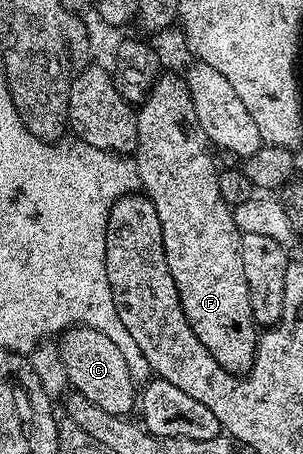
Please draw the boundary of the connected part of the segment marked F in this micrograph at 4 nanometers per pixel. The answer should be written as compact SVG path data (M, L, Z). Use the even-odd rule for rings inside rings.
M169 71L163 72L159 76L158 81L151 87L146 100L141 102L138 114L138 143L134 146L132 160L136 171L138 172L138 183L141 192L156 207L156 215L160 219L160 231L162 232L162 242L164 243L164 251L166 252L166 262L168 263L168 271L172 275L172 279L176 283L176 291L180 295L180 303L184 307L184 315L188 319L188 323L192 327L192 331L196 331L196 339L200 339L200 343L204 343L204 347L208 347L208 351L212 355L212 359L216 359L216 363L220 363L222 367L229 373L237 373L245 375L250 372L254 365L254 352L258 346L259 330L254 323L254 312L252 311L252 299L248 291L248 279L244 275L244 258L240 255L240 243L242 242L242 234L238 232L236 223L234 222L234 211L230 204L224 199L224 195L220 195L220 183L218 182L219 166L214 166L214 157L212 146L206 140L204 131L198 125L196 119L196 111L192 107L192 99L190 92L186 86L185 76Z

